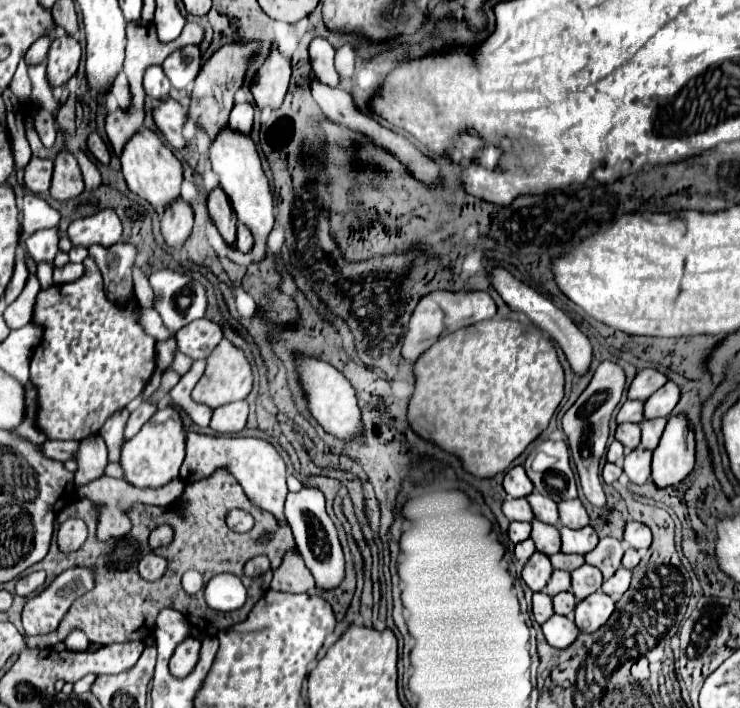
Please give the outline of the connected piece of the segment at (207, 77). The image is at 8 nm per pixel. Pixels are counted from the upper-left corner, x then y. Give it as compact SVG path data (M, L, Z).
M238 43L224 45L202 65L198 77L194 79L194 85L190 91L188 117L194 119L196 125L208 133L210 139L216 139L216 135L226 127L226 119L232 109L232 97L242 87L242 81L244 81L248 53L250 49L246 45L238 45Z

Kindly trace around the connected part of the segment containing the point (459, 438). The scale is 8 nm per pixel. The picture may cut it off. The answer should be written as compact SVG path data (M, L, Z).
M512 319L482 321L450 333L426 349L424 355L414 361L412 369L416 383L408 403L410 429L442 451L458 457L464 471L484 479L510 467L510 463L548 427L564 397L564 371L550 339L540 335L534 325L522 325Z

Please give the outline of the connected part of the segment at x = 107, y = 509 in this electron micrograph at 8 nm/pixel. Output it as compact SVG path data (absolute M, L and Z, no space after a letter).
M100 477L94 479L82 487L76 489L76 499L90 499L94 503L94 511L98 515L98 529L96 529L96 537L100 541L108 541L112 537L122 537L130 531L130 517L128 511L136 505L136 503L144 503L144 505L162 505L166 507L168 503L174 503L174 499L178 499L178 495L182 495L184 491L184 483L182 479L174 479L174 483L168 483L166 487L160 487L158 491L134 491L134 487L126 485L122 479L112 479L112 477Z

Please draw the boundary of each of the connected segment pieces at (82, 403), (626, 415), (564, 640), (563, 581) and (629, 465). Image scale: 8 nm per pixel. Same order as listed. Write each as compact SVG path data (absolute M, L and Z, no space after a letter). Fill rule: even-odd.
M86 257L84 267L86 273L78 281L40 291L32 317L32 321L44 327L42 341L30 361L30 381L38 391L36 427L52 441L82 441L98 435L106 419L124 409L146 387L156 367L154 339L134 323L134 311L138 307L114 307L102 291L102 275L90 257Z
M626 401L618 415L616 415L616 423L622 425L622 423L640 423L642 421L642 407L644 403L642 401Z
M552 615L546 623L542 623L542 631L546 641L556 647L556 649L564 649L570 643L574 643L574 639L578 637L578 627L574 625L572 619L568 617L560 617L560 615Z
M554 569L550 581L548 581L546 589L544 589L544 593L550 595L550 597L554 597L554 595L558 595L562 591L568 591L568 589L570 589L570 573Z
M636 447L624 457L624 473L628 479L636 485L642 485L650 479L650 451L642 451L642 447Z

